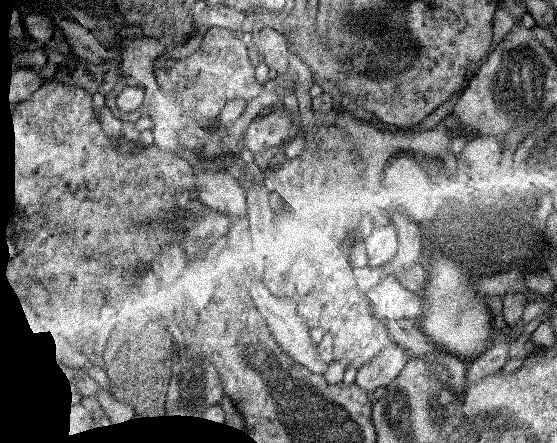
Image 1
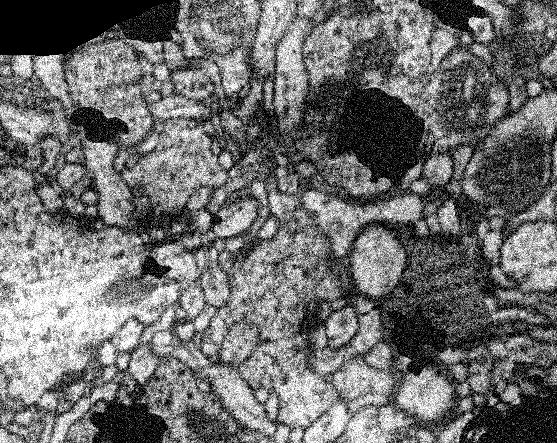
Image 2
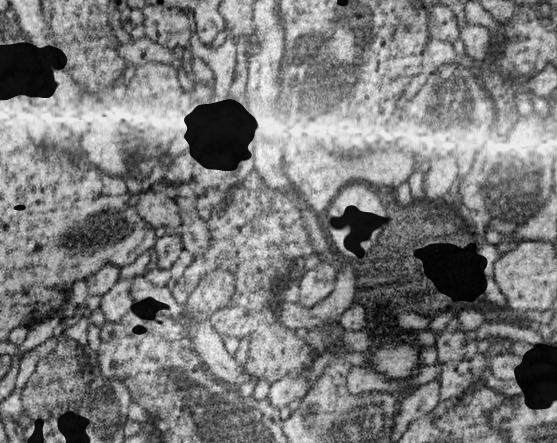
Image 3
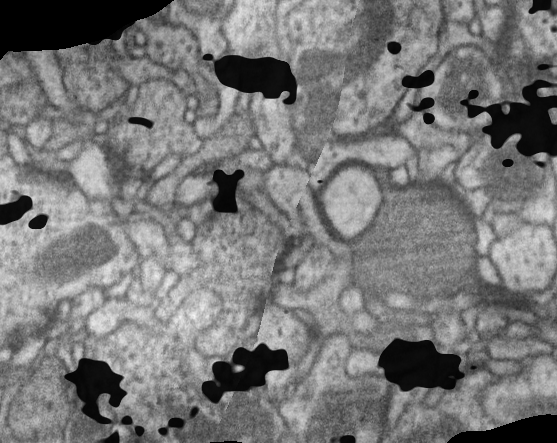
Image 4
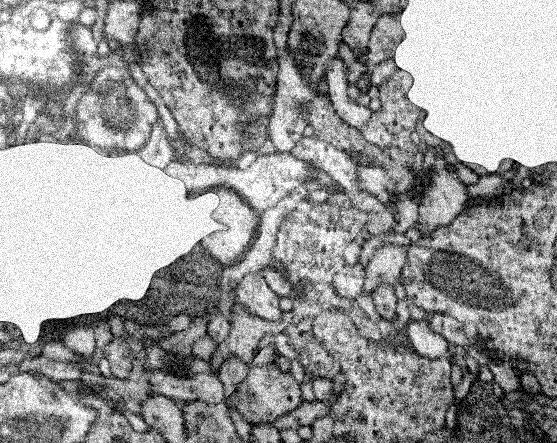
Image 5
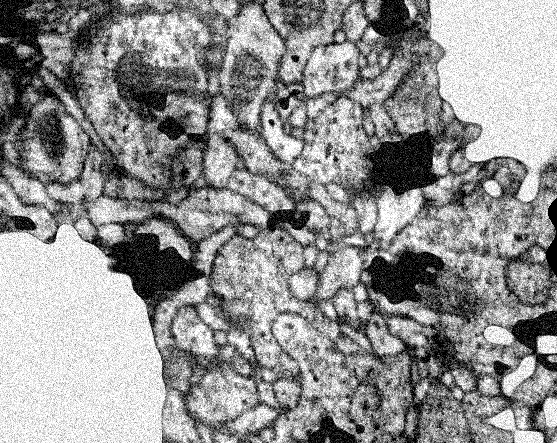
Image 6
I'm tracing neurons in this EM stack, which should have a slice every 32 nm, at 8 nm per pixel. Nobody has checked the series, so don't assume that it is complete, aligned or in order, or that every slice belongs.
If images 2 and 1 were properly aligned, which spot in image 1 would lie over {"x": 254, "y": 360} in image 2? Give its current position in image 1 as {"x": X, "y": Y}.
{"x": 314, "y": 298}

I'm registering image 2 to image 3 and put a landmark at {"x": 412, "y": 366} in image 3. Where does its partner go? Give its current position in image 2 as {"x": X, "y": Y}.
{"x": 444, "y": 402}

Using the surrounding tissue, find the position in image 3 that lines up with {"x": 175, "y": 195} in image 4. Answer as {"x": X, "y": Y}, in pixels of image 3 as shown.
{"x": 191, "y": 175}

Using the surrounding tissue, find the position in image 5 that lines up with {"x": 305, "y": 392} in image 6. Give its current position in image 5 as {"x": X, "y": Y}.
{"x": 345, "y": 392}

